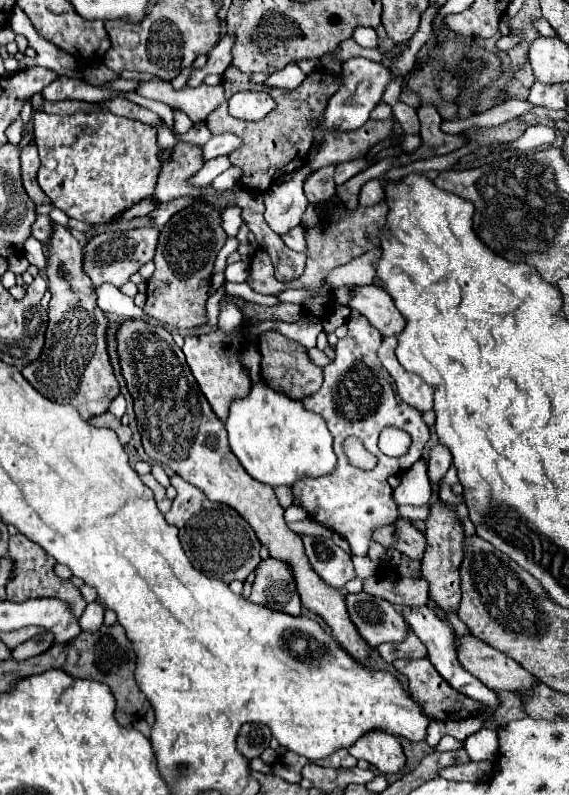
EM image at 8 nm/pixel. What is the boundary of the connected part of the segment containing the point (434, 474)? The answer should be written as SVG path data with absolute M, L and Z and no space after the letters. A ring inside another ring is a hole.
M440 442L434 444L430 448L430 458L428 458L428 476L430 476L430 480L434 484L438 484L444 478L444 474L448 472L450 464L452 464L450 450L444 444L440 444Z

